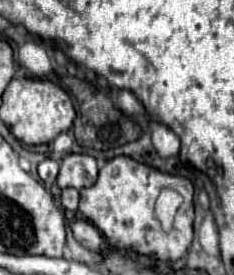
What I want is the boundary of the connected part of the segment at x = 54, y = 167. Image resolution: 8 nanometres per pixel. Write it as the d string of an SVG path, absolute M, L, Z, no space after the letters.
M45 158L43 162L39 162L37 172L39 172L39 178L43 180L43 184L49 188L49 186L55 182L55 178L57 178L59 164L57 164L55 160L51 160L51 158Z

